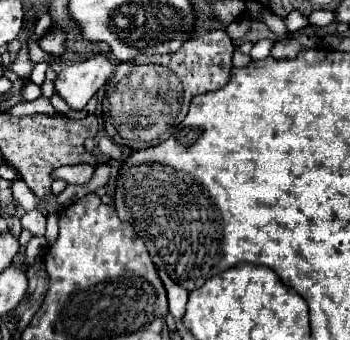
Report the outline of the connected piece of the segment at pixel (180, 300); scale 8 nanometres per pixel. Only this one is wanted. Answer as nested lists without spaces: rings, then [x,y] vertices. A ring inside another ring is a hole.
[[[159,272],[165,288],[167,288],[167,296],[169,296],[169,312],[175,320],[175,324],[181,322],[181,316],[185,312],[185,306],[187,306],[187,300],[189,300],[189,292],[185,288],[181,288],[179,284],[175,284],[165,272]]]

